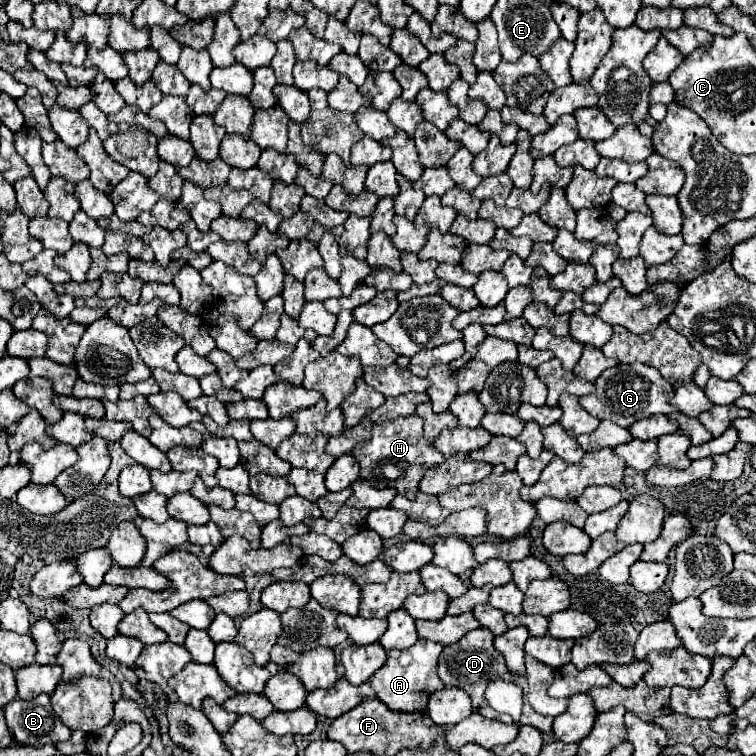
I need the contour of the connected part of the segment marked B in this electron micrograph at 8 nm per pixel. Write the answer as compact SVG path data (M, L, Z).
M48 695L34 699L14 699L6 705L6 723L16 743L42 747L48 743L66 741L72 731L60 721L50 705Z

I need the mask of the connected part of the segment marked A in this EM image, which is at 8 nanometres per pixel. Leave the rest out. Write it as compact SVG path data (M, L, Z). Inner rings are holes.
M420 639L416 645L412 645L406 651L398 649L388 651L388 661L368 681L376 691L376 697L384 701L392 711L424 711L432 691L441 690L445 686L436 675L436 663L442 649L444 647L434 641Z

